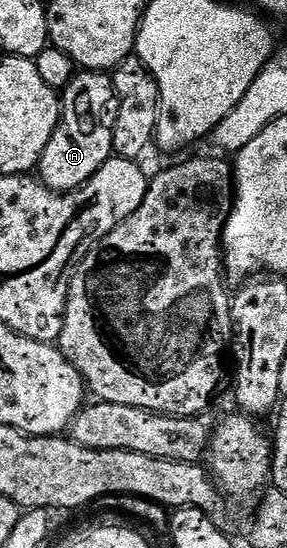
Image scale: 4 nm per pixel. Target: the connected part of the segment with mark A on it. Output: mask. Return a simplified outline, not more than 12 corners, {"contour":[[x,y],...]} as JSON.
{"contour":[[76,73],[37,174],[60,194],[113,157],[112,75]]}

